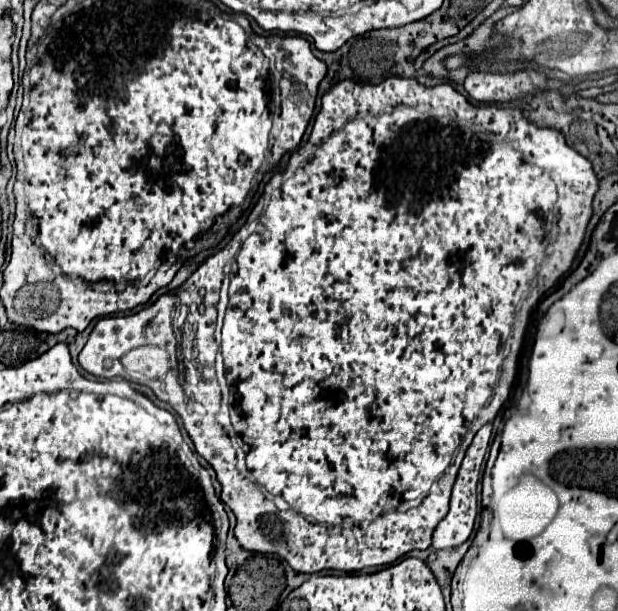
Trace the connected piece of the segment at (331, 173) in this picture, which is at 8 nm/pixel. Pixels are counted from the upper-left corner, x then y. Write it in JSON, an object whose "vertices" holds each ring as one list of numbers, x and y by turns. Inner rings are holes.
{"vertices":[[392,76,392,78,388,78,388,80,384,80,384,82,380,82,380,84,376,84,376,86,370,86,370,84,368,84,368,86,360,86,360,84,356,84,356,82,352,82,352,80,344,80,344,82,340,82,340,84,336,84,336,86,334,86,334,88,332,88,332,90,330,90,330,92,326,92,326,94,324,94,324,96,322,96,322,106,320,106,320,112,318,112,318,116,316,116,316,120,314,120,314,126,312,126,312,134,310,134,310,140,308,140,308,142,306,142,306,144,304,144,304,146,302,146,302,148,300,148,300,150,298,150,298,152,296,152,296,154,294,154,294,158,292,158,292,162,290,162,290,166,296,166,296,172,294,172,294,174,292,174,292,176,290,176,290,178,288,178,288,180,284,180,284,178,283,178,283,177,282,177,282,174,281,174,281,173,282,173,282,171,283,171,283,170,280,170,280,171,278,171,278,172,277,172,277,173,276,173,276,174,275,174,275,175,274,175,274,176,273,176,273,177,272,177,272,178,271,178,271,180,270,180,270,181,269,181,269,182,270,182,270,184,269,184,269,186,267,186,267,187,265,187,265,189,264,189,264,192,263,192,263,195,262,195,262,197,261,197,261,199,260,199,260,201,259,201,259,202,258,202,258,203,257,203,257,204,256,204,256,206,255,206,255,207,254,207,254,210,253,210,253,211,252,211,252,212,251,212,251,213,256,213,256,214,258,214,258,213,262,213,262,216,260,216,260,220,258,220,258,226,256,226,256,230,254,230,254,232,252,232,252,234,250,234,250,236,248,236,248,238,246,238,246,240,244,240,244,244,243,244,243,240,239,240,239,239,238,239,238,238,237,238,237,237,234,237,234,238,233,238,233,237,232,237,232,240,230,240,230,242,229,242,229,243,228,243,228,245,227,245,227,246,226,246,226,247,225,247,225,248,223,248,223,249,222,249,222,250,220,250,220,251,218,251,218,252,216,252,216,253,215,253,215,254,213,254,213,255,211,255,211,256,210,256,210,257,208,257,208,258,207,258,207,259,206,259,206,260,205,260,205,261,204,261,204,262,203,262,203,263,202,263,202,266,199,266,199,267,198,267,198,269,197,269,197,270,196,270,196,271,195,271,195,272,194,272,194,274,192,274,192,276,190,276,190,277,189,277,189,278,188,278,188,279,187,279,187,280,186,280,186,281,185,281,185,282,184,282,184,284,182,284,182,286,180,286,180,288,176,288,176,290,174,290,174,291,172,291,172,292,168,292,168,293,166,293,166,294,163,294,163,295,161,295,161,296,160,296,160,297,159,297,159,298,158,298,158,299,157,299,157,301,156,301,156,302,154,302,154,303,153,303,153,304,152,304,152,306,148,306,148,308,144,308,144,310,140,310,140,312,136,312,136,314,130,314,130,316,112,316,112,318,102,318,102,320,98,320,98,324,96,324,96,326,94,326,94,330,92,330,92,334,90,334,90,338,88,338,88,342,86,342,86,346,84,346,84,348,82,348,82,352,80,352,80,356,78,356,78,362,80,362,80,366,82,366,82,368,84,368,84,370,86,370,86,372,90,372,90,374,94,374,94,376,98,376,98,378,114,378,114,376,120,376,120,378,124,378,124,379,125,379,125,380,127,380,127,381,130,381,130,382,133,382,133,383,137,383,137,384,141,384,141,385,146,385,146,386,150,386,150,388,152,388,152,390,154,390,154,392,156,392,156,396,158,396,158,398,160,398,160,400,164,400,164,402,168,402,168,404,170,404,170,406,172,406,172,408,173,408,173,409,174,409,174,412,178,412,178,416,180,416,180,418,182,418,182,422,184,422,184,428,186,428,186,432,188,432,188,434,190,434,190,438,192,438,192,442,194,442,194,448,196,448,196,452,198,452,198,454,200,454,200,456,204,456,204,458,206,458,206,460,208,460,208,464,210,464,210,466,212,466,212,468,214,468,214,470,216,470,216,474,218,474,218,480,220,480,220,484,222,484,222,496,220,496,220,498,222,498,222,500,224,500,224,502,226,502,226,504,228,504,228,508,230,508,230,510,232,510,232,512,234,512,234,516,236,516,236,520,238,520,238,522,236,522,236,528,234,528,234,534,236,534,236,538,238,538,238,544,240,544,240,546,242,546,242,548,244,548,244,550,248,550,248,552,260,552,260,554,276,554,276,556,280,556,280,558,282,558,282,560,286,560,286,562,288,562,288,564,290,564,290,566,292,566,292,568,294,568,294,570,296,570,296,572,310,572,310,574,312,574,312,572,320,572,320,570,344,570,344,572,356,572,356,570,362,570,362,568,368,568,368,566,378,566,378,564,390,564,390,562,394,562,394,560,398,560,398,558,400,558,400,556,402,556,402,554,406,554,406,552,410,552,410,550,414,550,414,548,418,548,418,546,420,546,420,550,426,550,426,548,428,548,428,546,430,546,430,538,432,538,432,530,434,530,434,528,436,528,436,524,438,524,438,522,440,522,440,520,442,520,442,518,444,518,444,516,446,516,446,514,448,514,448,500,450,500,450,488,453,488,453,485,454,485,454,482,455,482,455,480,456,480,456,477,457,477,457,474,458,474,458,471,459,471,459,468,460,468,460,466,461,466,461,463,462,463,462,461,463,461,463,458,464,458,464,456,465,456,465,453,466,453,466,450,467,450,467,449,468,449,468,446,470,446,470,444,471,444,471,443,472,443,472,439,473,439,473,438,474,438,474,436,475,436,475,435,476,435,476,432,478,432,478,430,480,430,480,428,482,428,482,426,484,426,484,424,486,424,486,422,492,422,492,420,494,420,494,418,496,418,496,416,497,416,497,415,498,415,498,410,500,410,500,408,502,408,502,406,504,406,504,404,506,404,506,401,508,401,508,399,509,399,509,398,510,398,510,393,511,393,511,389,512,389,512,387,513,387,513,385,514,385,514,382,515,382,515,376,516,376,516,377,517,377,517,373,518,373,518,358,519,358,519,355,520,355,520,353,521,353,521,347,516,347,516,348,514,348,514,354,513,354,513,355,507,355,507,354,506,354,506,352,505,352,505,344,506,344,506,341,507,341,507,339,508,339,508,338,509,338,509,337,510,337,510,335,511,335,511,329,510,329,510,328,512,328,512,335,513,335,513,338,515,338,515,336,516,336,516,335,525,335,525,333,526,333,526,327,527,327,527,326,528,326,528,324,529,324,529,321,526,321,526,320,528,320,528,319,529,319,529,317,530,317,530,315,531,315,531,313,530,313,530,312,532,312,532,311,533,311,533,310,534,310,534,309,535,309,535,307,536,307,536,306,537,306,537,305,536,305,536,304,538,304,538,303,539,303,539,302,540,302,540,300,541,300,541,298,542,298,542,297,543,297,543,296,544,296,544,295,545,295,545,294,542,294,542,292,548,292,548,291,550,291,550,290,551,290,551,289,552,289,552,288,553,288,553,287,554,287,554,286,550,286,550,288,548,288,548,290,536,290,536,286,538,286,538,284,536,284,536,276,538,276,538,268,540,268,540,266,542,266,542,264,544,264,544,262,546,262,546,254,552,254,552,256,548,256,548,258,552,258,552,260,548,260,548,262,550,262,550,264,552,264,552,278,558,278,558,280,559,280,559,278,560,278,560,279,561,279,561,278,562,278,562,277,563,277,563,276,564,276,564,272,566,272,566,270,568,270,568,266,570,266,570,264,572,264,572,260,574,260,574,254,576,254,576,252,578,252,578,248,580,248,580,244,582,244,582,238,584,238,584,232,586,232,586,224,588,224,588,220,590,220,590,218,591,218,591,216,592,216,592,213,593,213,593,209,592,209,592,202,593,202,593,198,594,198,594,194,596,194,596,190,598,190,598,178,596,178,596,174,594,174,594,170,592,170,592,164,590,164,590,162,588,162,588,160,586,160,586,158,584,158,584,156,582,156,582,154,578,154,578,152,576,152,576,150,572,150,572,148,570,148,570,146,568,146,568,144,566,144,566,142,564,142,564,136,562,136,562,134,560,134,560,132,558,132,558,130,552,130,552,128,538,128,538,126,534,126,534,124,532,124,532,122,528,122,528,120,526,120,526,118,524,118,524,116,522,116,522,114,520,114,520,110,510,110,510,108,496,108,496,106,488,106,488,108,474,108,474,106,470,106,470,104,468,104,468,100,466,100,466,96,462,96,462,94,460,94,460,92,458,92,458,90,456,90,456,88,452,88,452,86,450,86,450,84,440,84,440,86,434,86,434,88,428,88,428,86,424,86,424,84,418,84,418,82,416,82,416,80,414,80,414,78,398,78,398,76],[555,208,560,208,560,211,559,211,559,213,558,213,558,214,556,214,556,212,555,212,555,211,554,211,554,210,555,210],[235,258,236,258,236,268,234,268,234,274,232,274,232,280,230,280,230,275,231,275,231,274,230,274,230,273,228,273,228,274,226,274,226,276,225,276,225,272,224,272,224,265,226,265,226,264,227,264,227,263,228,263,228,262,229,262,229,261,234,261,234,260,235,260],[177,330,178,330,178,331,182,331,182,332,184,332,184,344,180,344,180,350,182,350,182,360,184,360,184,385,181,385,181,384,180,384,180,382,179,382,179,372,178,372,178,371,179,371,179,369,178,369,178,368,177,368,177,365,178,365,178,362,177,362,177,358,176,358,176,351,177,351,177,344,178,344,178,341,177,341,177,339,176,339,176,335,178,335,178,331,177,331],[180,399,186,399,186,408,177,408,177,405,178,405,178,403,179,403,179,401,180,401],[440,476,442,476,442,480,440,480,440,486,442,486,442,494,434,494,434,500,426,500,426,498,432,498,432,496,427,496,427,495,428,495,428,490,430,490,430,486,432,486,432,482,436,482,436,480,438,480,438,478,440,478]]}

